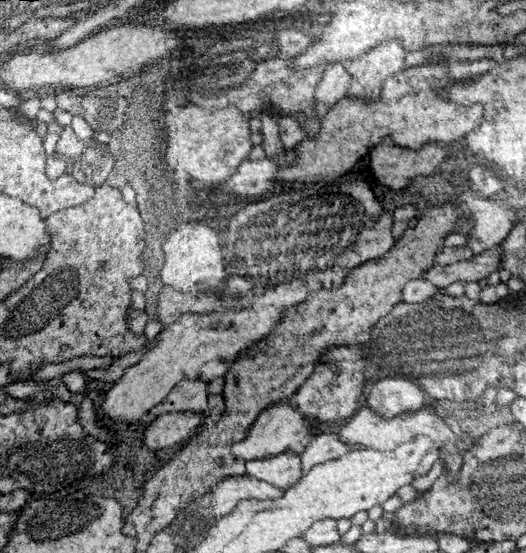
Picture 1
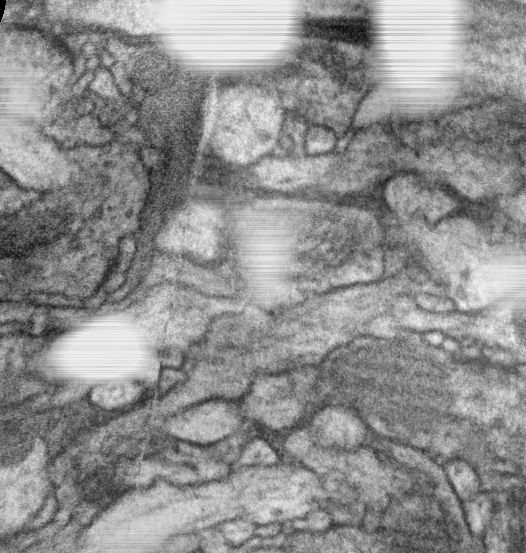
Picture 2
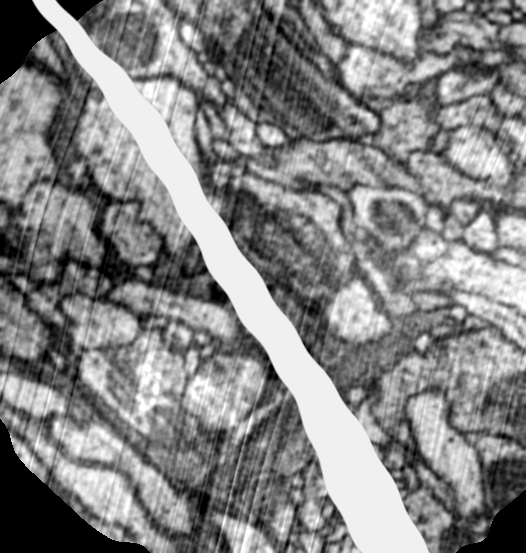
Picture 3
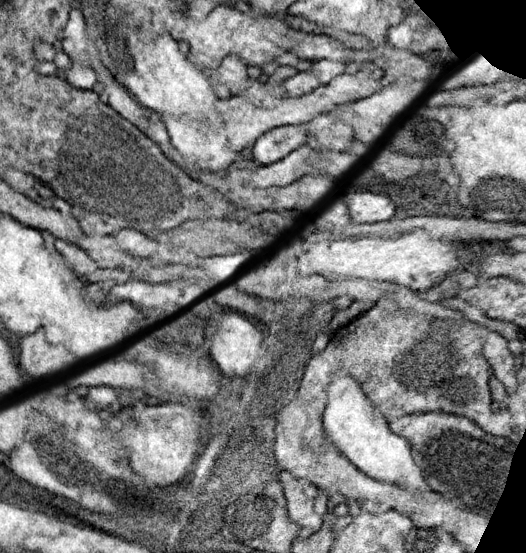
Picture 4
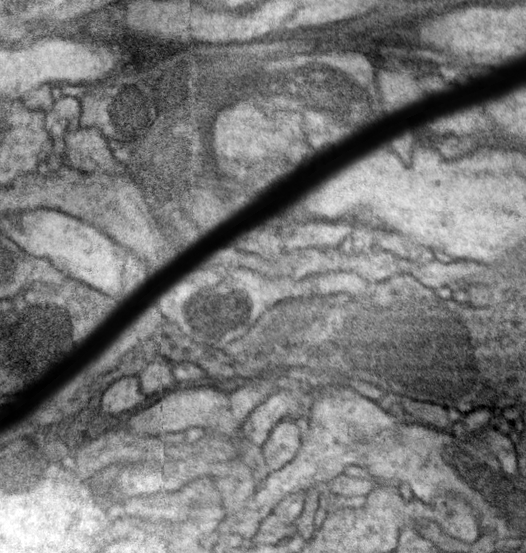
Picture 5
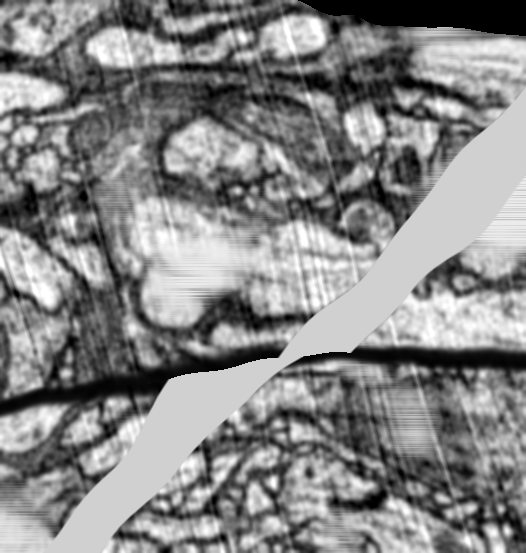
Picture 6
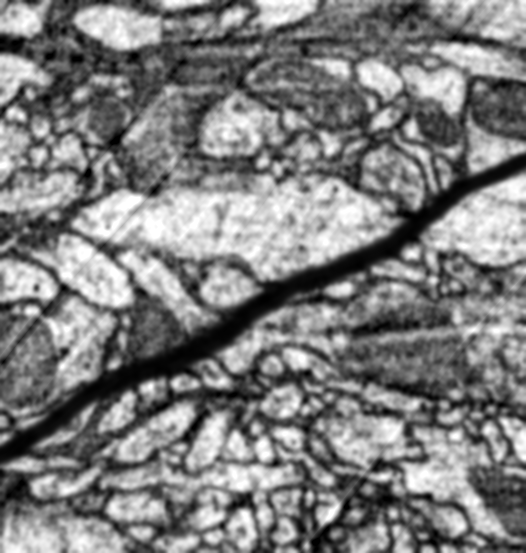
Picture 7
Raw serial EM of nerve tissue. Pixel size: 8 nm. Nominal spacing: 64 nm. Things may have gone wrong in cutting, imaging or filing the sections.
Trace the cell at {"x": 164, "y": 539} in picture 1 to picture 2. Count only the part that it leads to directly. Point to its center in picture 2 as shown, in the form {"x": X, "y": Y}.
{"x": 68, "y": 494}

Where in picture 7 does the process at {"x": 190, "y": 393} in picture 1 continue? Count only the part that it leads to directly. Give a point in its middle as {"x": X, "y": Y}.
{"x": 154, "y": 392}

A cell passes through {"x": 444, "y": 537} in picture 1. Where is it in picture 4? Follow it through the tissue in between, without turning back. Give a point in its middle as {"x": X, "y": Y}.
{"x": 200, "y": 6}

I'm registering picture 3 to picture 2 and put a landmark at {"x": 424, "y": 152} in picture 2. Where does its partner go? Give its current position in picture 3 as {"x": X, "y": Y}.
{"x": 98, "y": 267}

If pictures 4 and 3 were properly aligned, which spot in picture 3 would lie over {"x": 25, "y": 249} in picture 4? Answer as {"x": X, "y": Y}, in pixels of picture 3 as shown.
{"x": 177, "y": 106}

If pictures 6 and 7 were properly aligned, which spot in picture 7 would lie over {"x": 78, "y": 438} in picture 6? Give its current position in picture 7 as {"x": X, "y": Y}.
{"x": 115, "y": 423}

